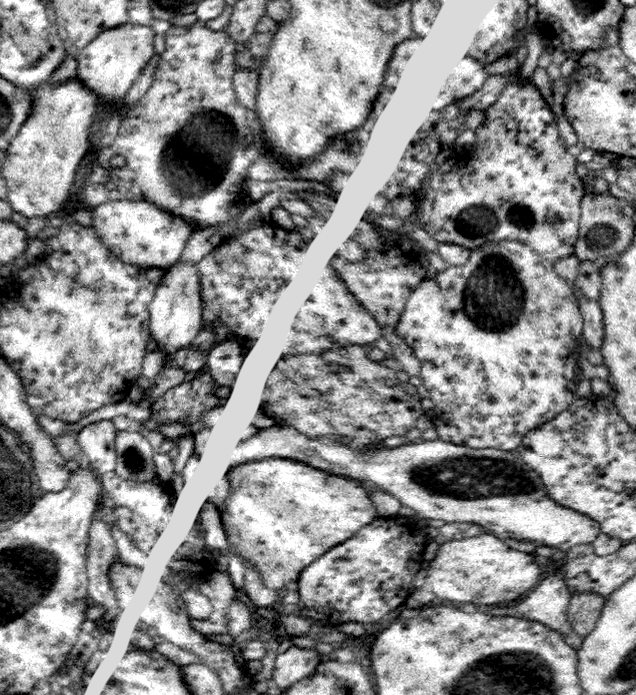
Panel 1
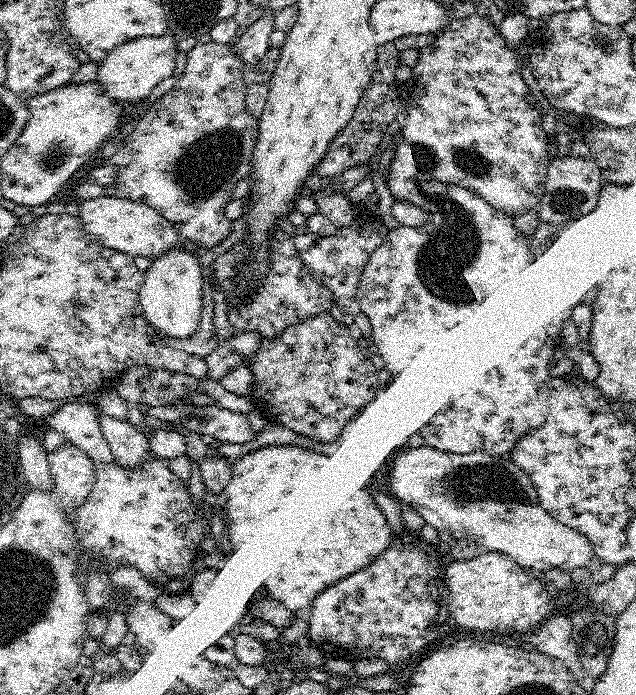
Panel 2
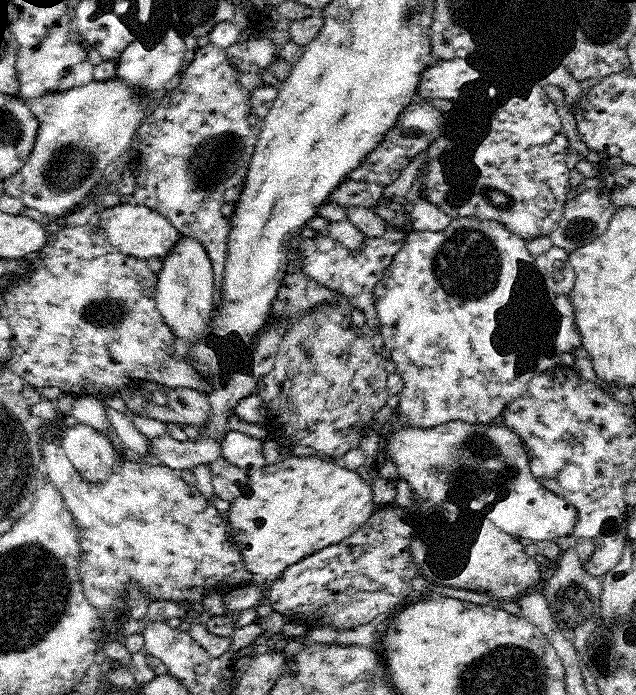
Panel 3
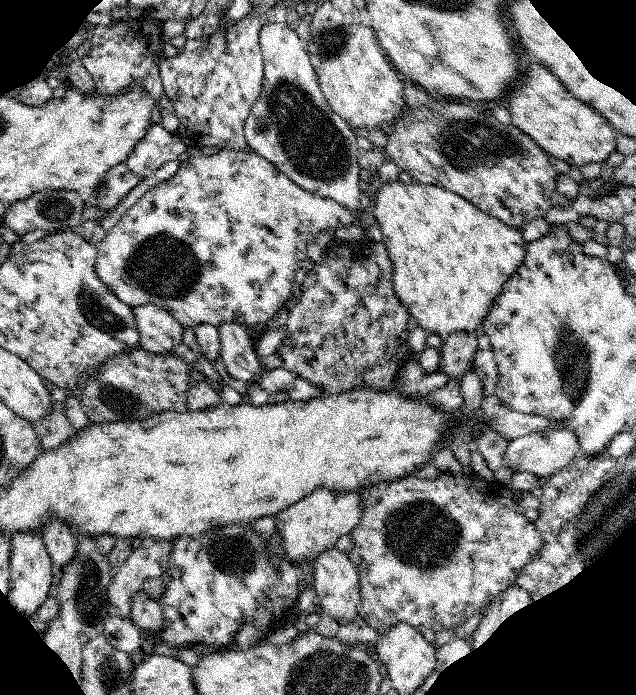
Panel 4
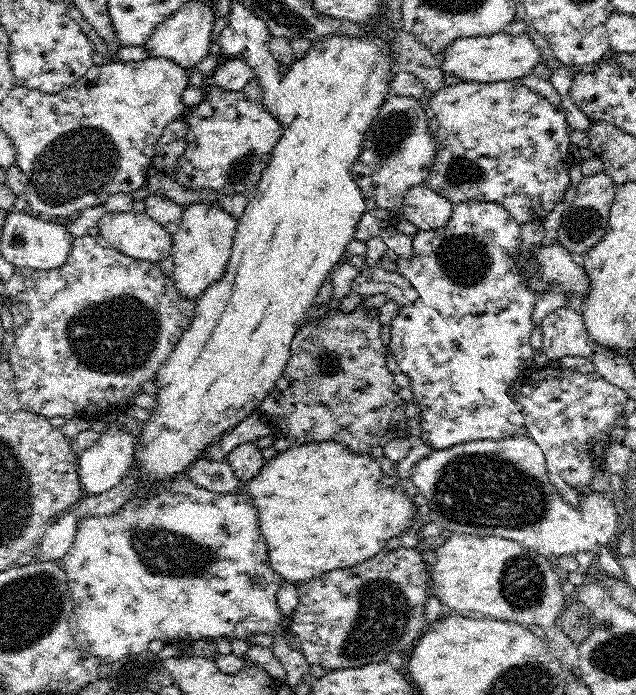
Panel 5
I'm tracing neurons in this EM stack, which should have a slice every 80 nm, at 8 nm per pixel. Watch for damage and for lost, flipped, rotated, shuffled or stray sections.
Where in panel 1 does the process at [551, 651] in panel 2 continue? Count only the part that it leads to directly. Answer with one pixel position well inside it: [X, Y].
[546, 605]

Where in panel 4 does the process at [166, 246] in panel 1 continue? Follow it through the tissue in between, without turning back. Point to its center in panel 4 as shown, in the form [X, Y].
[337, 583]

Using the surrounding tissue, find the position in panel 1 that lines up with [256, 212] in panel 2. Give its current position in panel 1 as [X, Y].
[259, 207]

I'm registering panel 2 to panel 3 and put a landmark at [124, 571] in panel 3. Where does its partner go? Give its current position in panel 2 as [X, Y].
[115, 569]

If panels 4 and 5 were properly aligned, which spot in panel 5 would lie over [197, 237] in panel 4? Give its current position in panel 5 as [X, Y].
[466, 305]

